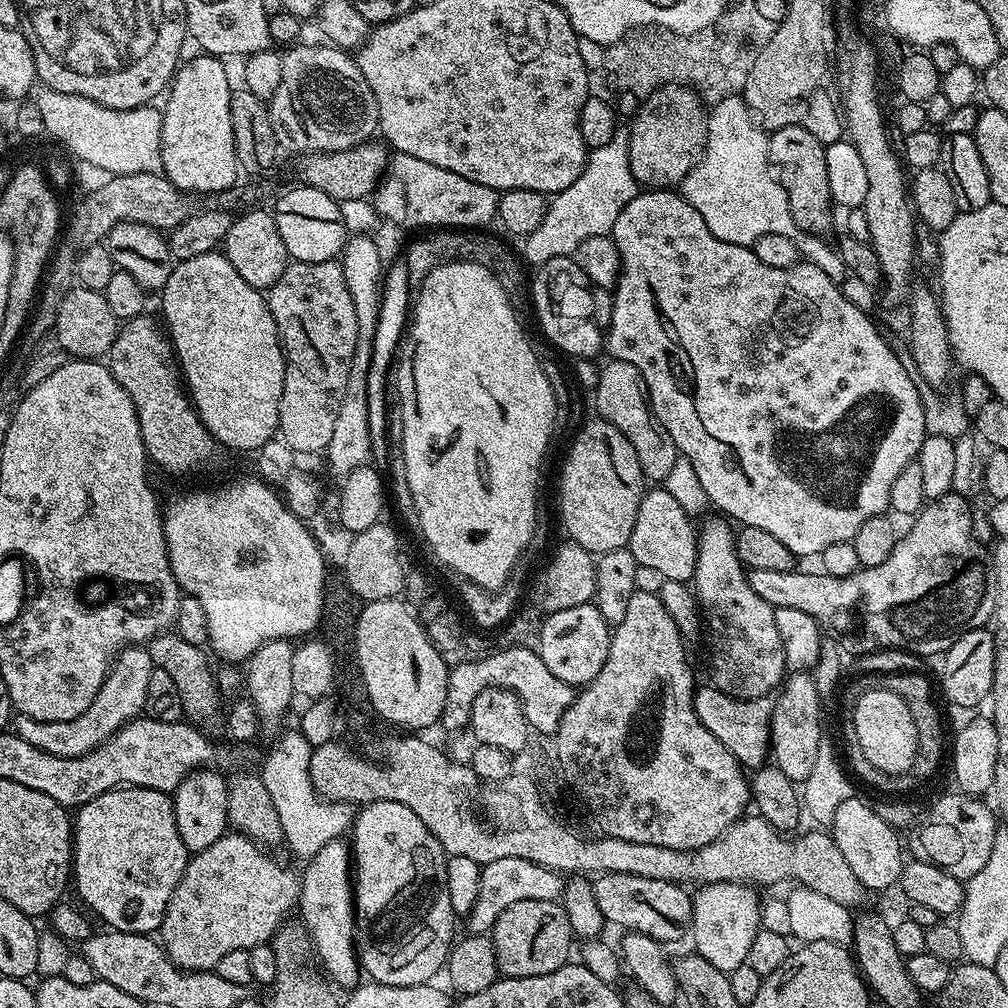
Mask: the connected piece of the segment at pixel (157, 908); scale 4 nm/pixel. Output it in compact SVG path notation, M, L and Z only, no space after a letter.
M125 786L123 788L112 788L109 792L98 794L90 802L80 805L74 816L74 888L80 891L80 896L105 920L109 929L118 932L139 932L141 934L152 934L159 929L164 921L164 911L186 870L190 853L184 847L182 838L178 834L178 822L174 818L174 806L172 805L172 796L166 792L150 790L149 788L134 788Z

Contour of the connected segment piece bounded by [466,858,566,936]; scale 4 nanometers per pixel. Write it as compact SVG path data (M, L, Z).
M498 858L494 862L483 865L478 882L478 898L468 911L467 931L474 936L491 933L498 914L506 910L506 906L514 906L514 902L523 900L559 901L564 895L565 877L559 872L552 872L546 866L538 866L526 858Z

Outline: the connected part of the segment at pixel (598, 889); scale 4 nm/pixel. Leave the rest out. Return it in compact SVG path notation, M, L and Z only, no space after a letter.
M606 872L595 877L592 889L598 910L609 925L617 924L623 930L641 932L661 942L680 940L692 931L693 897L687 887L658 878Z

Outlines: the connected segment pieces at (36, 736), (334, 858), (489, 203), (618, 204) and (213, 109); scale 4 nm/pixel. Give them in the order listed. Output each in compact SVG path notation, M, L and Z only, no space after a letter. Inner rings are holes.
M124 646L116 653L108 677L98 690L90 710L86 710L78 718L70 722L38 722L29 716L20 716L14 732L30 742L30 746L38 746L38 750L58 754L66 758L84 756L93 752L102 742L106 742L123 724L129 724L144 712L146 689L150 683L153 664L144 646Z
M334 839L306 860L300 876L298 916L311 937L315 955L324 963L327 979L333 985L361 983L362 969L357 949L357 918L350 879L350 848L343 839Z
M396 152L389 159L387 169L374 193L374 207L383 219L385 216L390 223L397 224L400 228L420 228L416 230L484 230L489 227L491 220L493 223L497 219L496 211L499 205L497 189L482 186L482 182L470 182L470 178L462 178L462 174L454 174L454 170L430 166L430 162L422 162L422 158L410 158L410 154L401 152Z
M618 130L614 138L606 142L606 146L598 146L589 151L588 161L576 181L549 199L542 226L523 237L523 259L529 265L539 266L550 262L550 258L572 256L576 247L592 235L609 235L614 222L618 222L618 214L622 214L622 210L635 198L637 191L638 185L630 170L628 132Z
M207 54L185 59L176 69L167 89L164 121L160 124L160 166L163 175L180 192L226 192L237 183L234 130L230 122L230 98L233 85L228 85L225 61Z

